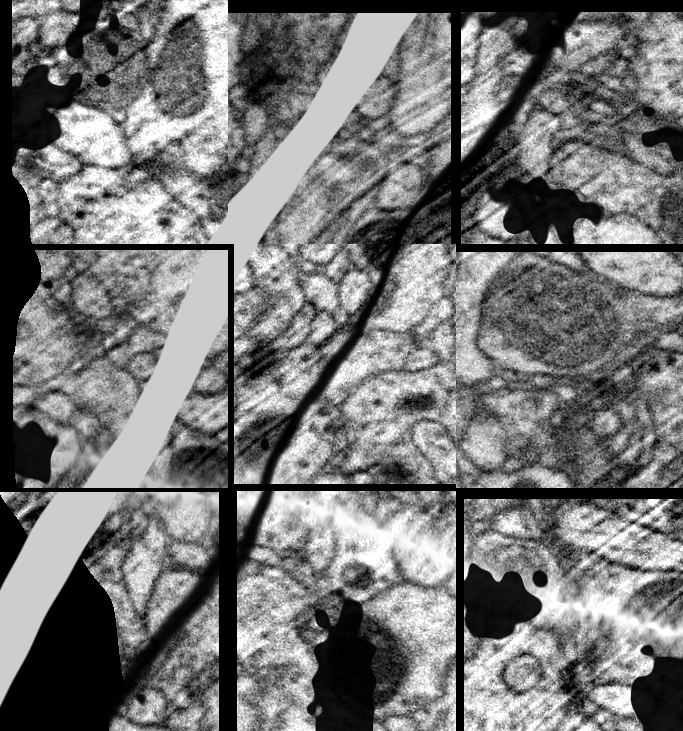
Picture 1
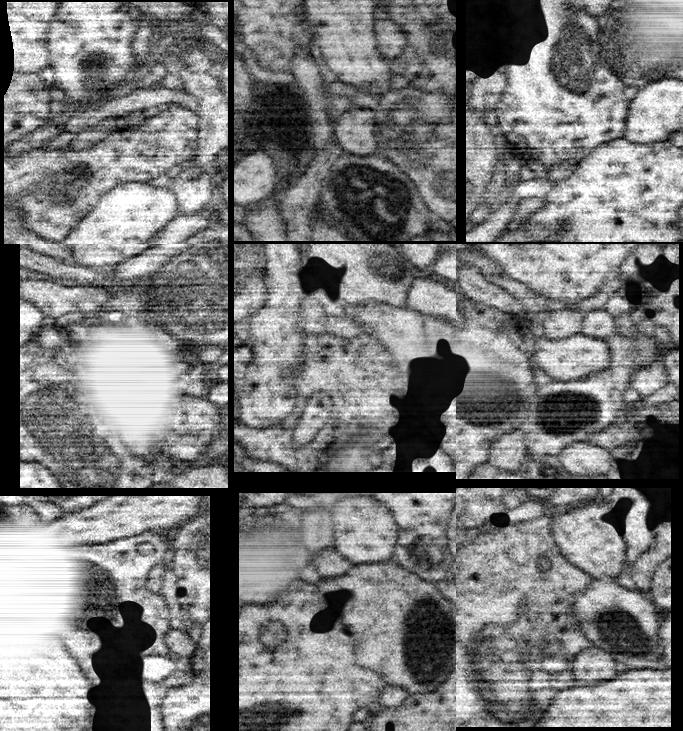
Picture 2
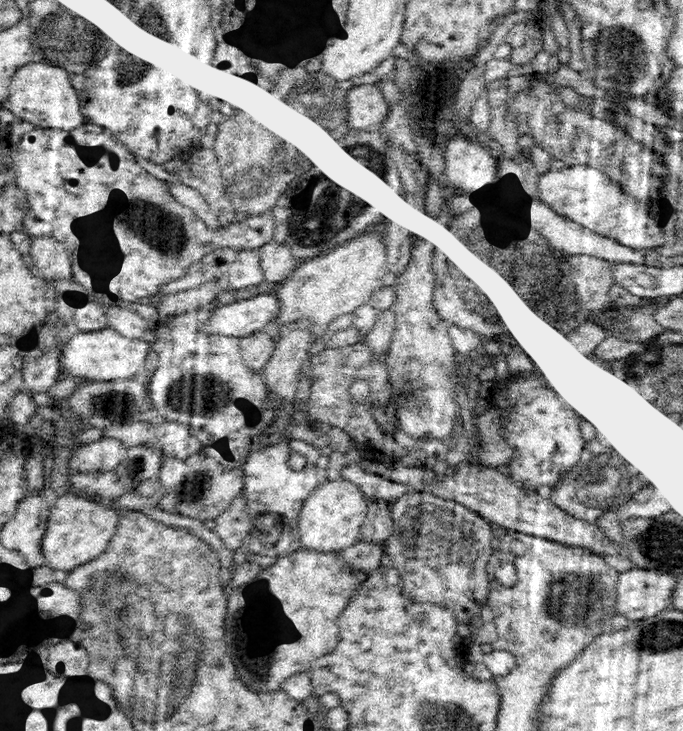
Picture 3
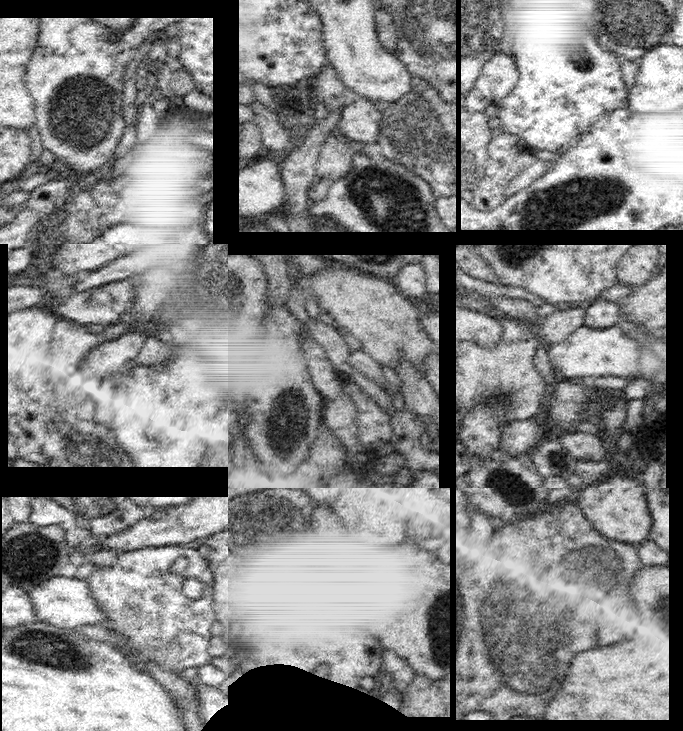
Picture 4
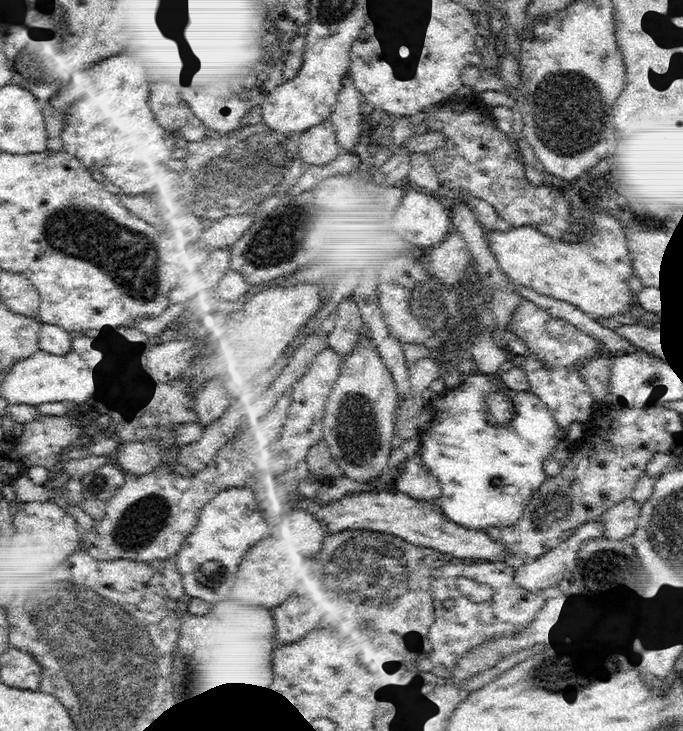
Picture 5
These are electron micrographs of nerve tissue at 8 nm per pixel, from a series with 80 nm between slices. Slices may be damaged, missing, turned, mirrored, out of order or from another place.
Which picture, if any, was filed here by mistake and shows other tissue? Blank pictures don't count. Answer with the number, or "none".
none

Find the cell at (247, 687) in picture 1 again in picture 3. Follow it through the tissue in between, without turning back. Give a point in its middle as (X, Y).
(152, 618)

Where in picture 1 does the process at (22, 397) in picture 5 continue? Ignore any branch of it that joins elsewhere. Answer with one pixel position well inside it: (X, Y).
(207, 412)

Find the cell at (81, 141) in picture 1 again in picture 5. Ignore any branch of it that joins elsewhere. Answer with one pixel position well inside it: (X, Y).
(10, 119)

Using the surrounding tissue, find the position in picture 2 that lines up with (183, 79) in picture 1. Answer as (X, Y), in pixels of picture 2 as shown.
(569, 51)

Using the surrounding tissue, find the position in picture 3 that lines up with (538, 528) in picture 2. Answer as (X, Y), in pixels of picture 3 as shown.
(127, 523)

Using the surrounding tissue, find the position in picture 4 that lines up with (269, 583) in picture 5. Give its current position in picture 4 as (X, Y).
(374, 531)

